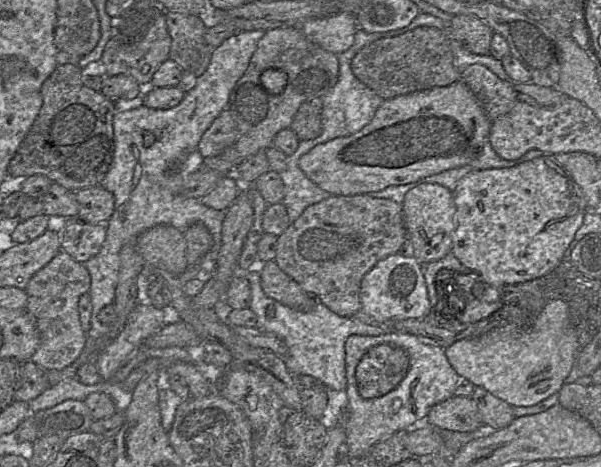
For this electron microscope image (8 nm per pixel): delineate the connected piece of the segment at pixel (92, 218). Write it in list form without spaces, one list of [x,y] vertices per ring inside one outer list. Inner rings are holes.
[[[100,185],[88,187],[75,193],[79,205],[78,218],[89,224],[105,224],[114,212],[113,194]]]

